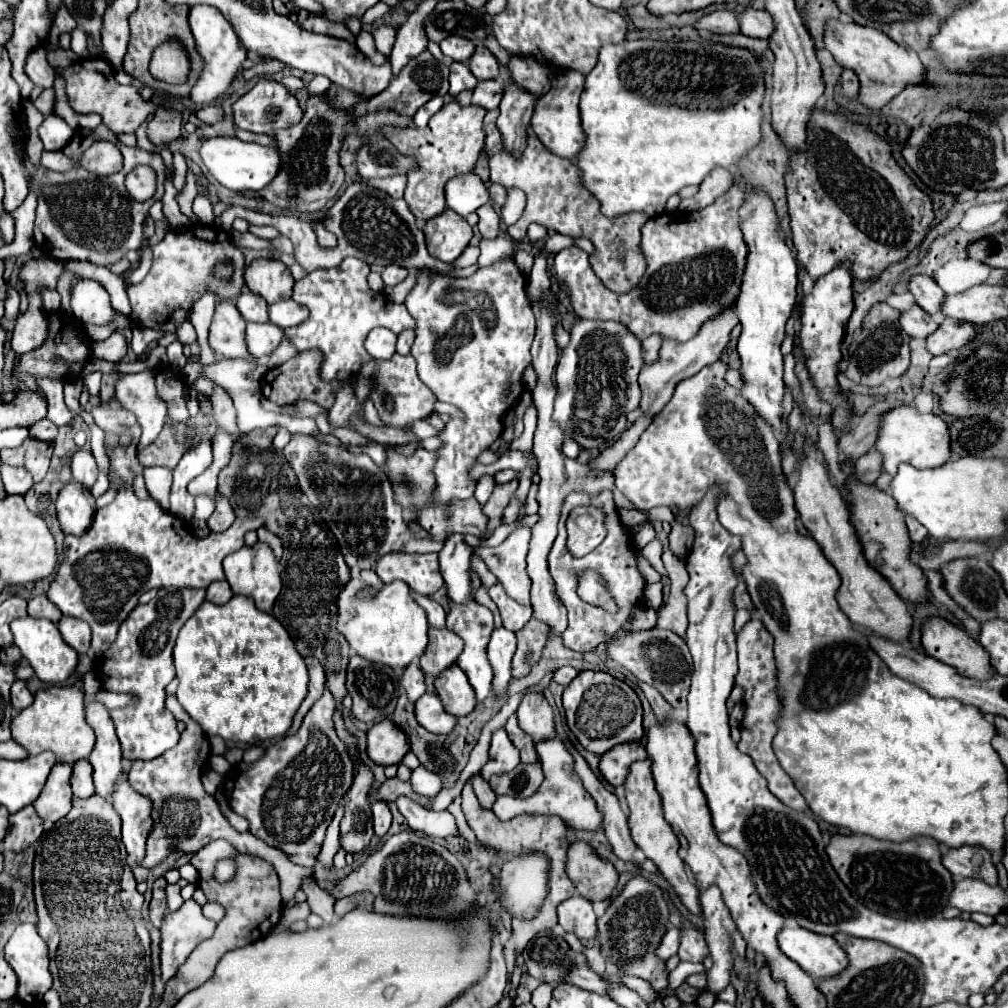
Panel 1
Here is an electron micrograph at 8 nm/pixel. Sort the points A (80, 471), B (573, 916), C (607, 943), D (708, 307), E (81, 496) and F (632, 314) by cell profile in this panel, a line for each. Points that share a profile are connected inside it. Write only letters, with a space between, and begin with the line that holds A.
A
B
C
D F
E

